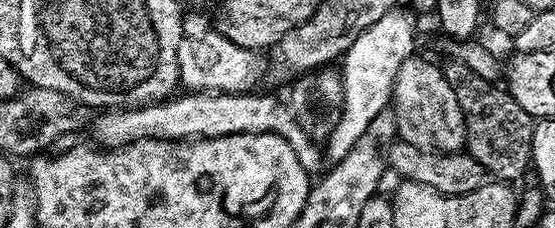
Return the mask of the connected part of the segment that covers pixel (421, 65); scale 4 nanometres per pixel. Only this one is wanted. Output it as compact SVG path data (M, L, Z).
M412 57L406 60L405 64L398 71L397 79L393 85L393 96L392 102L395 106L392 108L393 115L397 119L397 135L399 136L400 142L410 143L411 145L415 145L416 147L422 146L426 149L436 148L438 151L459 151L462 150L465 146L465 118L463 117L463 113L461 112L461 106L459 105L459 101L457 100L457 88L452 87L448 81L445 79L444 70L440 66L436 67L433 63L428 63L425 59L419 59L419 57Z

